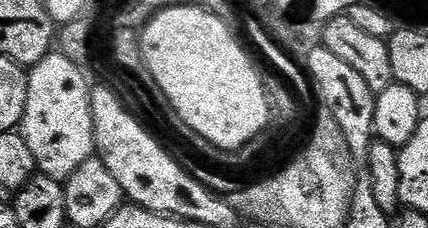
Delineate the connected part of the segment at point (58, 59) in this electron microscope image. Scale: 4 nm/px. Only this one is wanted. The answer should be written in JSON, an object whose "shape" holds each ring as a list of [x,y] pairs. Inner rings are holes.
{"shape":[[[51,51],[38,65],[28,70],[26,111],[22,115],[19,132],[27,139],[27,147],[31,147],[31,155],[35,155],[38,170],[44,176],[64,182],[81,166],[84,158],[94,156],[93,120],[91,119],[91,103],[89,102],[90,82],[85,82],[86,70],[82,66],[71,63],[60,51]]]}

